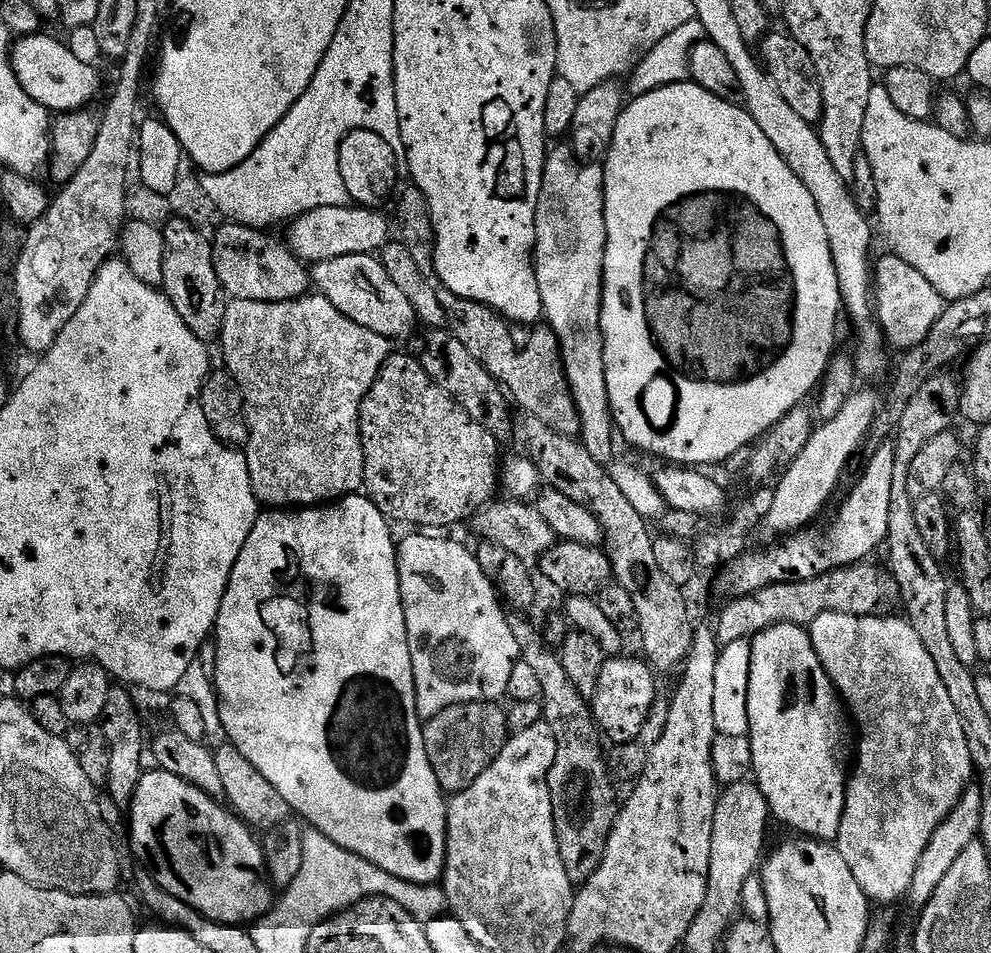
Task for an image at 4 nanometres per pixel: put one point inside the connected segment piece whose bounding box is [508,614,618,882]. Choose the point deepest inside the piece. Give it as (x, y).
(583, 798)

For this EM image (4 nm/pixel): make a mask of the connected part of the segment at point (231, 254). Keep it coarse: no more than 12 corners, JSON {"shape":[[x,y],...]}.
{"shape":[[224,222],[214,270],[234,300],[307,296],[310,272],[265,231]]}

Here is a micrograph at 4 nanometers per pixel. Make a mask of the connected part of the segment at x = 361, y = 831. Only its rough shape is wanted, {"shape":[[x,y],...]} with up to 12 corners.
{"shape":[[261,511],[228,743],[309,829],[444,875],[389,519]]}

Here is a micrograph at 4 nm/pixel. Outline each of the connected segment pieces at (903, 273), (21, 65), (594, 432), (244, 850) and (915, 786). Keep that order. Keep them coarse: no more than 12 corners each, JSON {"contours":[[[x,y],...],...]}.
{"contours":[[[891,254],[874,264],[874,315],[889,349],[918,346],[946,301]],[[63,39],[11,45],[22,88],[49,113],[78,112],[100,92],[100,68]],[[545,157],[534,263],[580,409],[613,463],[604,373],[604,169]],[[169,772],[126,812],[139,867],[219,924],[274,907],[257,833]],[[824,613],[858,733],[836,848],[907,897],[974,769],[907,619]]]}

